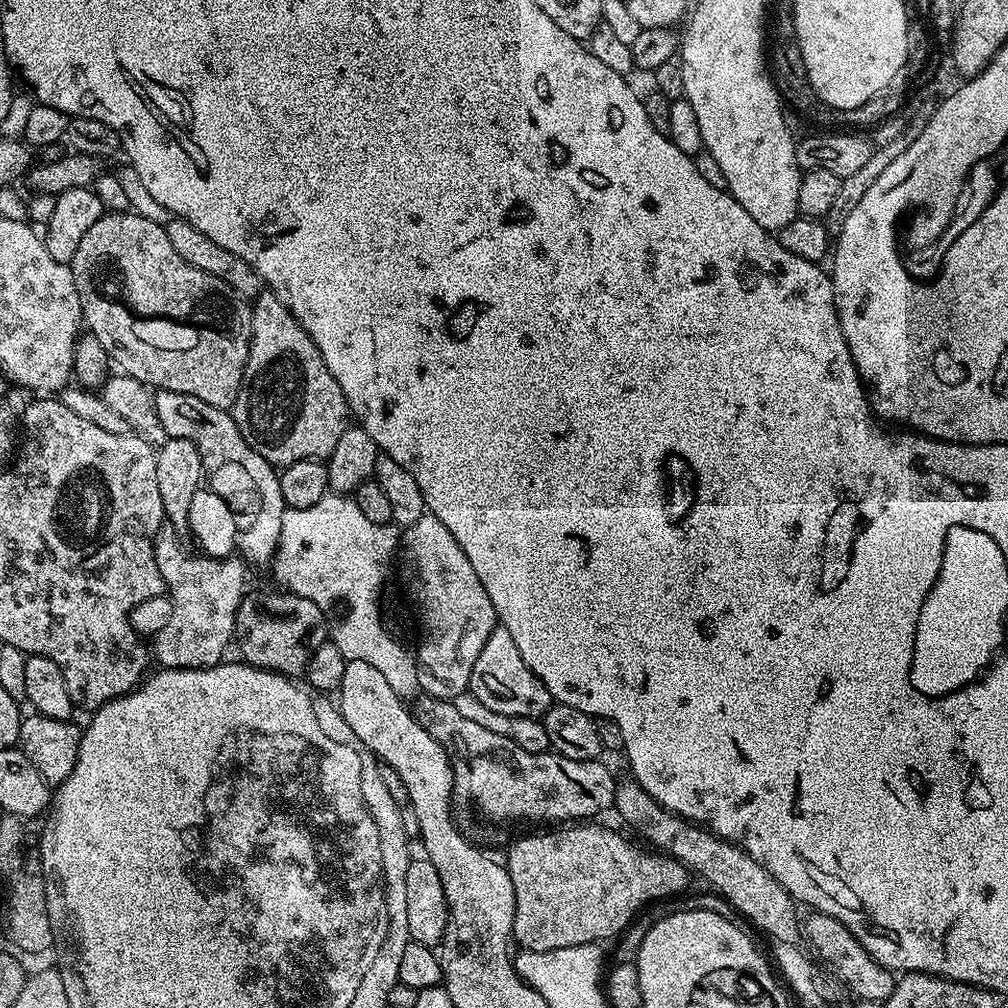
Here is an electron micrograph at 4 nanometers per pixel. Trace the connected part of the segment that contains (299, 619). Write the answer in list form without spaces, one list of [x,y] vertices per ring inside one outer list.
[[[287,590],[279,591],[249,591],[245,595],[236,615],[236,635],[234,640],[237,645],[240,643],[239,659],[243,663],[251,664],[253,668],[263,668],[265,672],[277,672],[280,676],[300,678],[307,673],[308,663],[314,654],[314,650],[318,650],[318,646],[322,646],[329,639],[330,624],[328,628],[328,620],[324,617],[327,616],[325,609],[320,608],[314,602],[310,602],[310,598],[296,596],[293,592]]]

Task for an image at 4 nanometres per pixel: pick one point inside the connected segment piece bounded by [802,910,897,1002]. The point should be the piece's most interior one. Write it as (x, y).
(868, 980)

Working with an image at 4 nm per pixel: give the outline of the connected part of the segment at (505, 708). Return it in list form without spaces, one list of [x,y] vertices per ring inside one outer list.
[[[498,626],[486,638],[486,646],[482,646],[482,654],[478,654],[478,662],[474,662],[474,670],[468,675],[467,691],[478,698],[478,702],[490,706],[490,710],[498,710],[498,714],[507,716],[543,717],[552,707],[554,701],[550,690],[537,678],[522,660],[518,646],[514,646],[514,638],[510,630]]]

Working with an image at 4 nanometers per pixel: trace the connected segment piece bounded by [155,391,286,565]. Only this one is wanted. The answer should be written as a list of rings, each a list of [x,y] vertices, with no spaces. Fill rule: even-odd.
[[[157,391],[155,397],[158,422],[165,437],[189,439],[197,447],[207,487],[222,498],[236,516],[262,514],[262,532],[252,532],[250,536],[244,536],[244,544],[238,552],[249,565],[267,565],[280,541],[278,530],[282,528],[278,526],[282,526],[286,511],[277,469],[270,462],[266,462],[266,458],[262,458],[262,454],[258,454],[258,450],[254,450],[246,442],[246,438],[242,438],[242,430],[238,430],[231,411],[210,406],[210,402],[194,398],[194,394]]]

